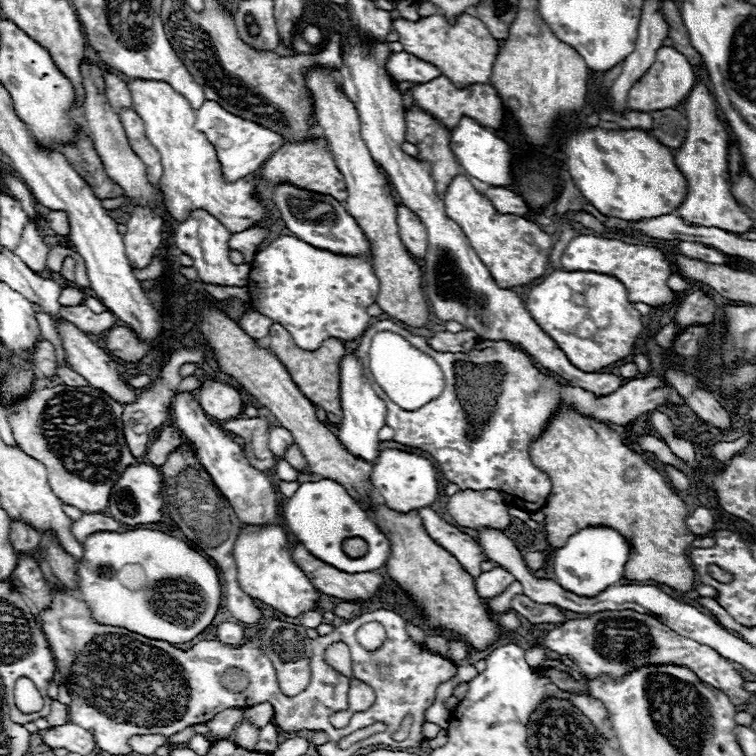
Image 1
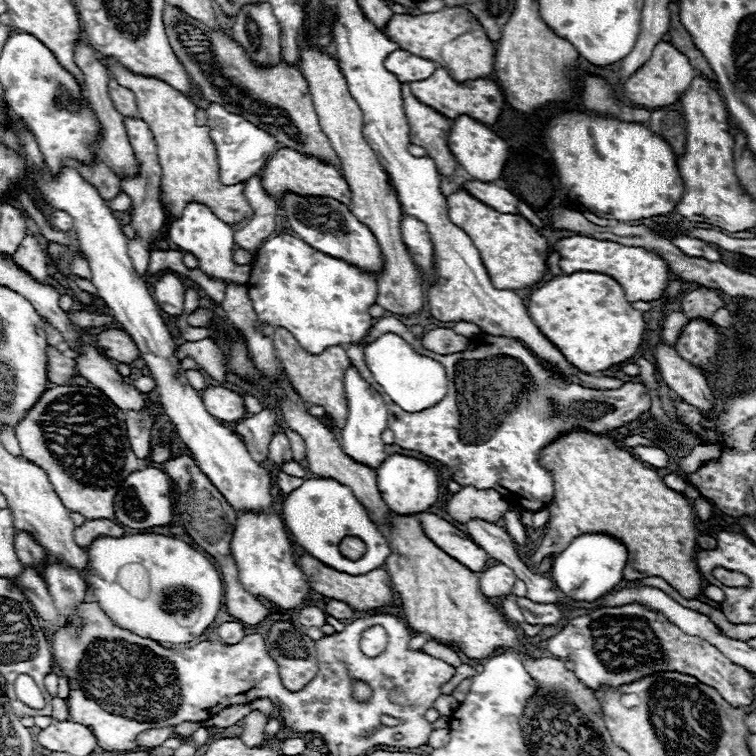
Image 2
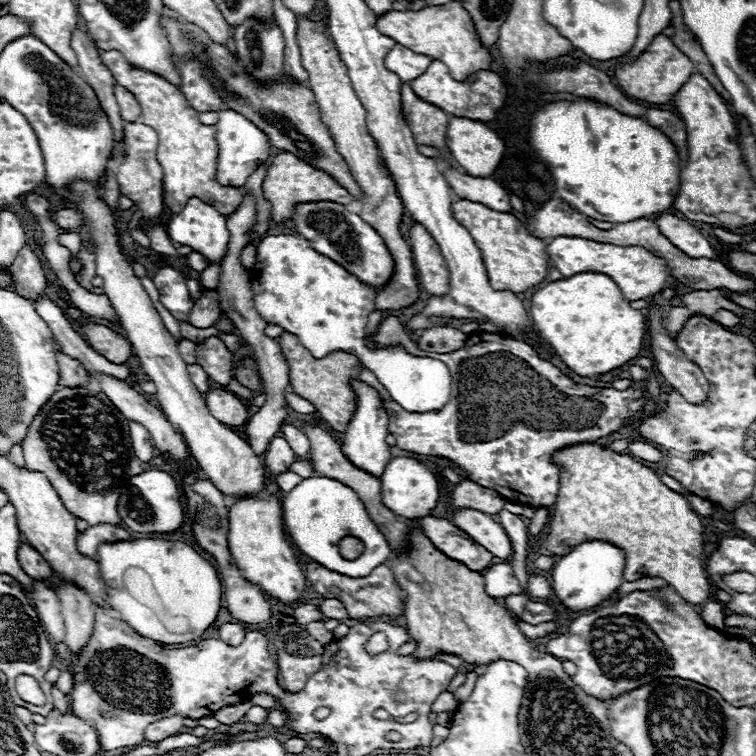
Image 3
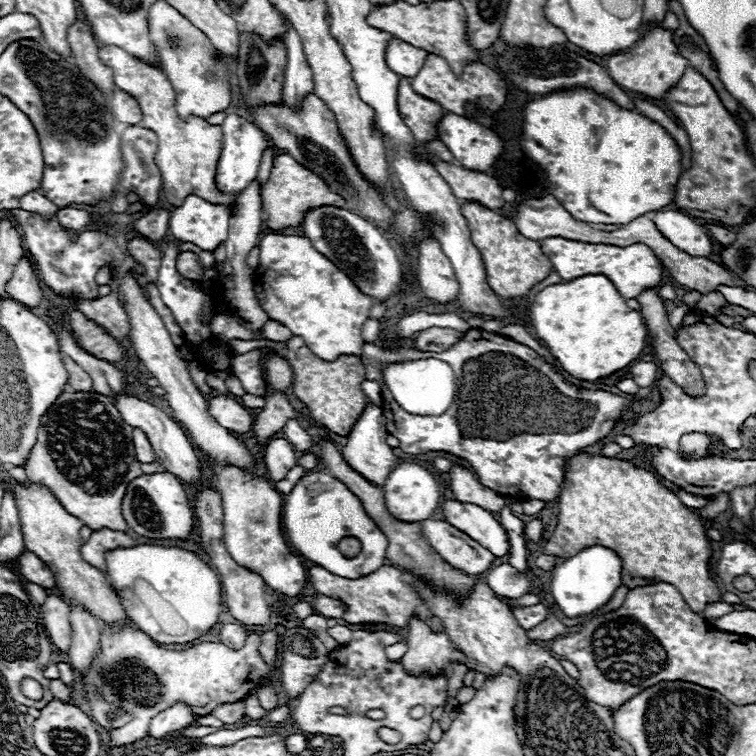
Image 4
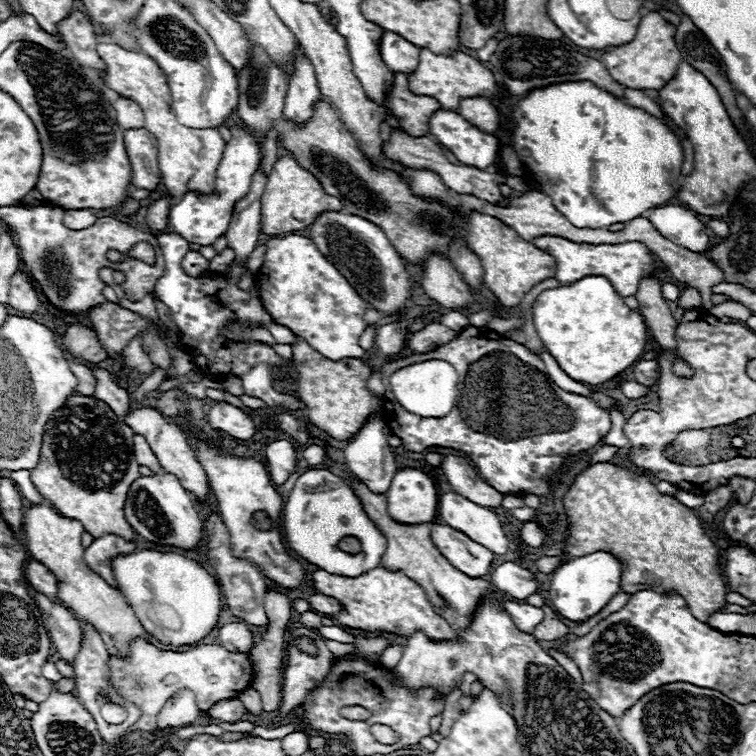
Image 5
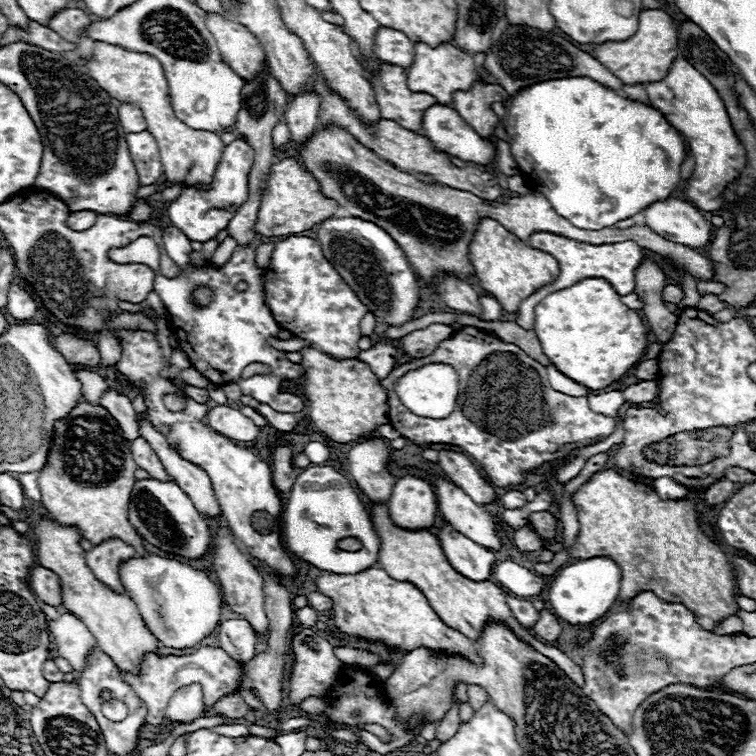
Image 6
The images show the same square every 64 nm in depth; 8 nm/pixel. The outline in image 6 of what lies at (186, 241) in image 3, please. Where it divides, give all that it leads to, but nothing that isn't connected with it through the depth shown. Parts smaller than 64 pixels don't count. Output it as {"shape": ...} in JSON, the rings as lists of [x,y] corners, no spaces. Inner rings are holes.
{"shape":[[[234,140],[224,148],[222,160],[214,172],[214,178],[210,184],[202,186],[188,186],[182,190],[182,194],[168,206],[166,214],[172,226],[180,228],[190,240],[196,242],[208,242],[214,238],[220,230],[228,226],[236,210],[248,200],[248,174],[254,164],[254,152],[252,148],[242,140]]]}

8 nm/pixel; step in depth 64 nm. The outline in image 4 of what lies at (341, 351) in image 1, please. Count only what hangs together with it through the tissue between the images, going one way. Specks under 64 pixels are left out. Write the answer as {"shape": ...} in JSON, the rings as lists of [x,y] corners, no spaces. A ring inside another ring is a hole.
{"shape":[[[292,336],[286,342],[288,350],[284,352],[284,358],[290,362],[294,372],[294,394],[298,400],[302,400],[312,416],[312,420],[330,432],[338,436],[348,436],[358,418],[362,416],[368,398],[362,392],[362,382],[366,376],[366,370],[358,356],[340,356],[334,362],[326,362],[312,354],[312,350],[304,344],[300,336]]]}

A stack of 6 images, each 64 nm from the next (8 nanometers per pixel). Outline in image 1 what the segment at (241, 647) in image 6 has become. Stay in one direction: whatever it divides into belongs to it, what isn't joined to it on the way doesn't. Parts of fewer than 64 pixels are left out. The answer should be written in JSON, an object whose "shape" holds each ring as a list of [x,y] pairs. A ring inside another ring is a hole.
{"shape":[[[224,622],[218,626],[218,640],[230,646],[238,646],[244,642],[244,628],[242,624],[234,624],[234,622]]]}

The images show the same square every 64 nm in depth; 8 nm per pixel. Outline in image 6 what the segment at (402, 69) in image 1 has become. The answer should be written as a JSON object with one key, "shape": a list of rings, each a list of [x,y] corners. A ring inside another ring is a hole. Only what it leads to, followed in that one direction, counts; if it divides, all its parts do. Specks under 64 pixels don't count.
{"shape":[[[380,26],[374,36],[374,54],[388,64],[408,68],[414,58],[414,42],[400,30]]]}

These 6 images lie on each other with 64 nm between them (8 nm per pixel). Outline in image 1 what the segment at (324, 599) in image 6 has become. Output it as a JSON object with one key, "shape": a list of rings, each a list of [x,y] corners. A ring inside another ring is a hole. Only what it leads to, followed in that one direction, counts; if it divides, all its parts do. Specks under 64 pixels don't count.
{"shape":[[[340,602],[340,604],[334,606],[332,612],[334,612],[338,618],[352,620],[352,618],[356,618],[356,616],[360,614],[360,604],[356,604],[356,602]]]}

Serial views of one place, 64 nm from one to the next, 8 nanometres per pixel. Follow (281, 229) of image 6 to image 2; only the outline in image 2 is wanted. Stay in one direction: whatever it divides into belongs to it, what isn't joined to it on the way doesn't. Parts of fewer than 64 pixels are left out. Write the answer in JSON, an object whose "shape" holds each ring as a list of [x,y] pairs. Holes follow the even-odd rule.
{"shape":[[[280,148],[266,162],[266,168],[262,172],[262,188],[266,190],[266,194],[270,198],[276,200],[276,204],[280,204],[284,194],[288,194],[288,192],[298,194],[298,196],[328,196],[328,198],[334,198],[344,204],[350,204],[350,200],[352,200],[346,180],[340,176],[340,172],[334,166],[322,164],[316,158],[308,158],[308,156],[304,156],[296,150],[290,150],[290,148]]]}

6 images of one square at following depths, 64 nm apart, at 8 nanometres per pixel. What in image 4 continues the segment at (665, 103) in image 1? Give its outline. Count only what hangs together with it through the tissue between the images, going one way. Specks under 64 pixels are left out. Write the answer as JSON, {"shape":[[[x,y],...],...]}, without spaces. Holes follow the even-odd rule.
{"shape":[[[652,26],[650,32],[642,34],[634,46],[608,56],[608,64],[606,64],[608,74],[616,84],[650,98],[662,98],[666,90],[680,80],[686,66],[688,66],[688,60],[680,56],[672,40],[672,30],[666,30],[662,26]]]}

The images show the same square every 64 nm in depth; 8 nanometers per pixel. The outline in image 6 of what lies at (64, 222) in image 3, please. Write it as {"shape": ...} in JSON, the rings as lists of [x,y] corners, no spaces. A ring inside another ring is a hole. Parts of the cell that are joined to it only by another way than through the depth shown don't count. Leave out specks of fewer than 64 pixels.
{"shape":[[[80,210],[80,212],[72,212],[68,216],[68,226],[72,230],[86,230],[86,228],[92,228],[94,222],[96,222],[96,212],[90,212],[90,210]]]}

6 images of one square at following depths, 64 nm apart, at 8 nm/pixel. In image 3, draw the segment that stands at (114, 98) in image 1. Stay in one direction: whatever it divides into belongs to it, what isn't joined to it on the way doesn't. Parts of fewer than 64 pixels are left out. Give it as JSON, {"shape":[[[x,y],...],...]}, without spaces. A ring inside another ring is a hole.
{"shape":[[[118,84],[114,86],[114,96],[116,96],[118,108],[120,108],[122,120],[124,122],[138,122],[140,120],[140,104],[138,104],[138,100]]]}

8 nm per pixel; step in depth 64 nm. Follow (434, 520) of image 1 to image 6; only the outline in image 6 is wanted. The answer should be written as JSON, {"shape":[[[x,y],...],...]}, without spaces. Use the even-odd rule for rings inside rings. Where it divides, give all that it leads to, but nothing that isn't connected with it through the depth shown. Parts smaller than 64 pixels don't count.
{"shape":[[[442,528],[438,534],[438,540],[442,544],[442,550],[448,558],[448,562],[466,578],[474,582],[484,582],[492,574],[492,564],[496,562],[496,556],[492,550],[482,548],[480,544],[472,542],[464,534]]]}

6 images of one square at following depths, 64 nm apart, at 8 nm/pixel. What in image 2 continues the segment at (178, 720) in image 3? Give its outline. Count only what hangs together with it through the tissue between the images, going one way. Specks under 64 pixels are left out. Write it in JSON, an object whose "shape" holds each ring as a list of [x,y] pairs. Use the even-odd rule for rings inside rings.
{"shape":[[[174,726],[168,728],[152,728],[152,730],[144,730],[144,734],[140,734],[138,738],[138,748],[156,748],[160,746],[164,740],[168,740],[174,734]]]}

